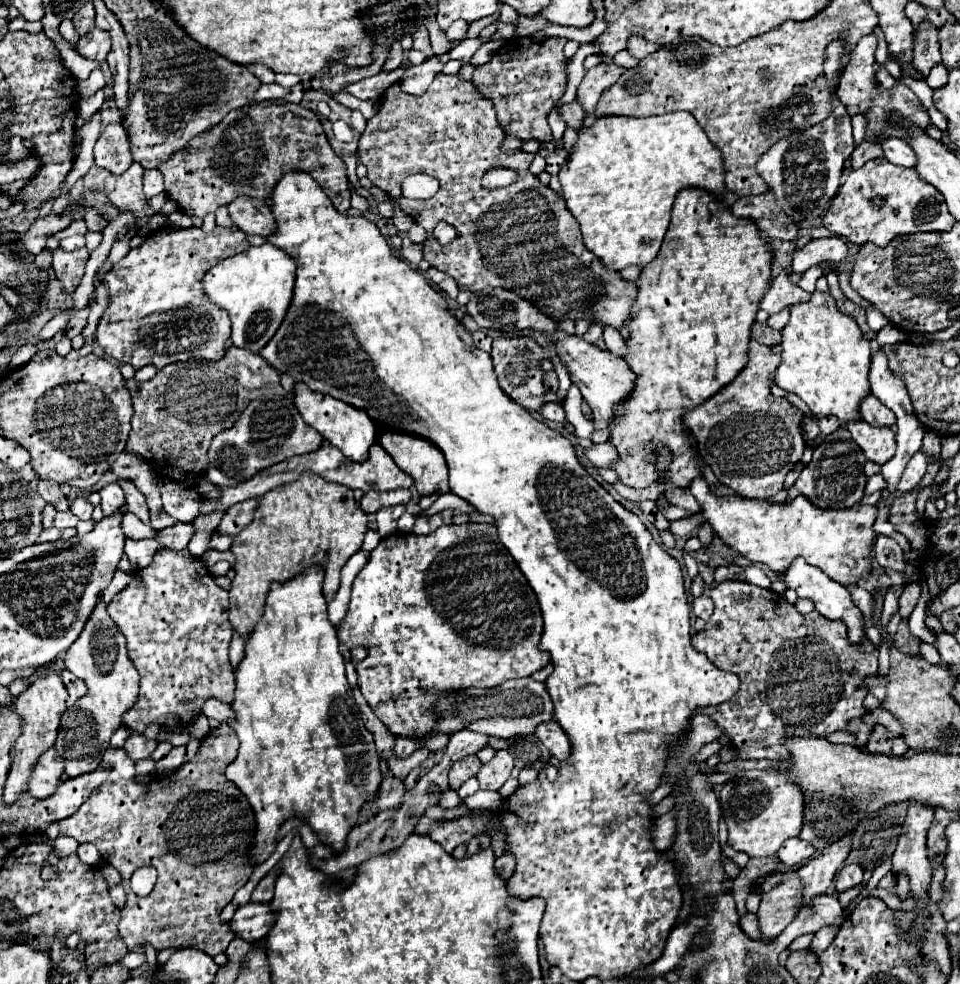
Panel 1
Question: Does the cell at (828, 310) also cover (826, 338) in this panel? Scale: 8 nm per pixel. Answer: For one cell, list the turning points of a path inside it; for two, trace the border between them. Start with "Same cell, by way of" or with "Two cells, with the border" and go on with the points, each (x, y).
Same cell, by way of (835, 328)

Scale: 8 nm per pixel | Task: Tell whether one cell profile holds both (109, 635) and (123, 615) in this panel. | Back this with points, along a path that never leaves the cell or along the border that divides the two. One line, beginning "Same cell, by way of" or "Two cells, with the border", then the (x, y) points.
Two cells, with the border (107, 605), (107, 611), (110, 613), (112, 620), (114, 620), (116, 626), (126, 637), (128, 656), (139, 672), (139, 681)

